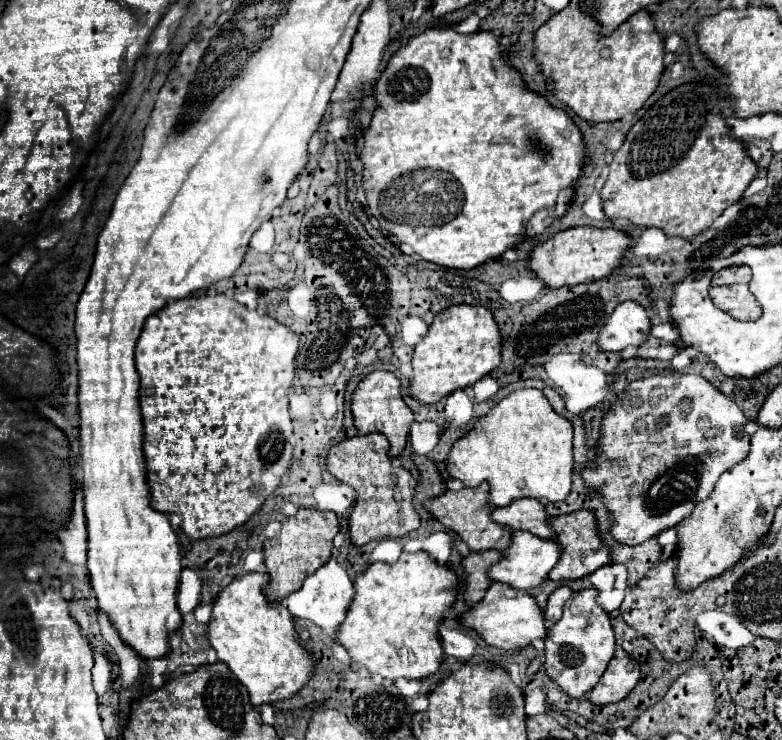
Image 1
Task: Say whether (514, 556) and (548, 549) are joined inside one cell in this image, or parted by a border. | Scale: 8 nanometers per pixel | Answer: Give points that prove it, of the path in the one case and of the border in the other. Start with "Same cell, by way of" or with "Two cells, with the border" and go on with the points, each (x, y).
Same cell, by way of (531, 559)

